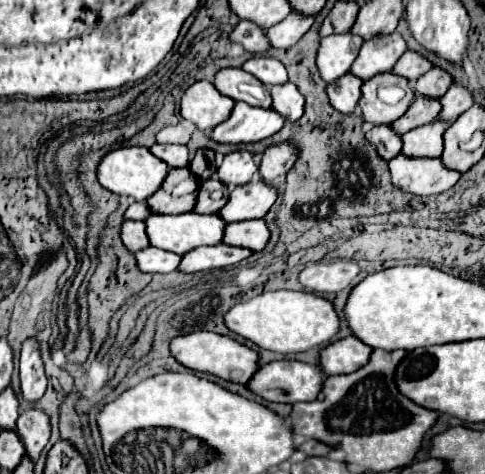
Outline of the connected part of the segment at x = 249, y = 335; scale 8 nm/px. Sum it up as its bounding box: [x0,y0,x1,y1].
[225,291,339,355]

